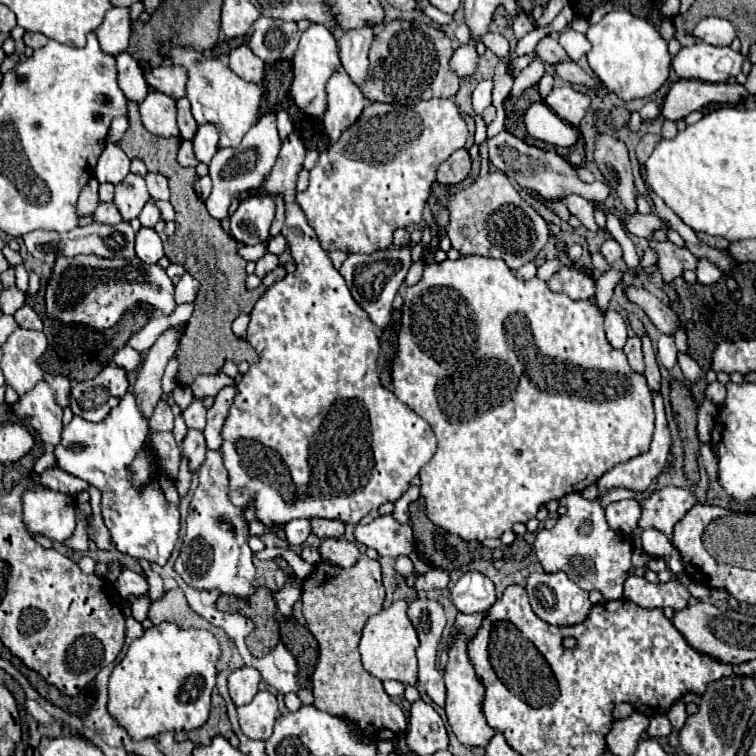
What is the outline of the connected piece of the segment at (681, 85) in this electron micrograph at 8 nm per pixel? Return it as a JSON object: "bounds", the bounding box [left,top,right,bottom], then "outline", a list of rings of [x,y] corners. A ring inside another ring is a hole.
{"bounds":[661,80,747,120],"outline":[[[679,80],[671,86],[661,106],[661,116],[665,120],[681,120],[687,114],[701,110],[705,104],[735,104],[747,98],[747,90],[737,82],[703,82],[703,80]]]}

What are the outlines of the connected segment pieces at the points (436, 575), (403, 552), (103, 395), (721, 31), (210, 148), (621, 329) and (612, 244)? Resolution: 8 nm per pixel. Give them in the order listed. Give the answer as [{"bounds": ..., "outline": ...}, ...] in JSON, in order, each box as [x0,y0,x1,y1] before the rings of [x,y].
[{"bounds":[413,568,449,592],"outline":[[[433,568],[427,574],[419,576],[415,580],[413,588],[419,592],[421,590],[443,590],[447,584],[449,584],[449,572],[445,572],[441,568]]]},{"bounds":[355,516,413,556],"outline":[[[379,516],[371,524],[355,526],[355,540],[375,548],[383,556],[409,556],[413,552],[411,526],[395,522],[393,516]]]},{"bounds":[69,364,129,422],"outline":[[[109,364],[93,380],[79,382],[71,388],[69,408],[75,416],[81,416],[89,422],[101,422],[111,408],[119,404],[127,392],[127,386],[129,382],[125,370]]]},{"bounds":[695,16,735,46],"outline":[[[709,16],[697,24],[695,36],[713,46],[731,46],[731,42],[735,38],[735,30],[733,30],[731,22],[727,22],[725,18]]]},{"bounds":[193,124,219,164],"outline":[[[203,124],[197,128],[195,132],[195,138],[193,138],[193,152],[195,152],[195,158],[203,164],[211,162],[213,154],[217,152],[217,146],[219,144],[219,132],[213,124]]]},{"bounds":[605,310,627,348],"outline":[[[615,310],[605,312],[605,334],[607,334],[607,340],[611,342],[613,348],[625,346],[627,326],[625,326],[625,320]]]},{"bounds":[601,238,623,266],"outline":[[[607,238],[605,240],[605,244],[601,246],[601,254],[603,254],[603,258],[607,260],[607,264],[609,266],[613,266],[623,254],[621,254],[621,246],[613,240],[613,238]]]}]

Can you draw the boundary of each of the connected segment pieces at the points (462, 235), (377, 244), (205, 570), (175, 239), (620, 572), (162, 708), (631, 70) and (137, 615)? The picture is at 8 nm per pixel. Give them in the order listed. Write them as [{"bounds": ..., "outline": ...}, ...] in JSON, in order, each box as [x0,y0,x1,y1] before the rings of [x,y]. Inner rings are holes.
[{"bounds":[435,172,549,270],"outline":[[[501,172],[477,178],[471,186],[457,192],[455,196],[437,188],[439,186],[435,186],[437,198],[451,198],[447,236],[451,238],[451,246],[457,248],[463,256],[475,254],[487,258],[501,258],[511,270],[515,270],[525,262],[533,262],[549,240],[547,222],[521,198],[509,178]]]},{"bounds":[297,98,467,254],"outline":[[[431,98],[415,106],[369,104],[359,120],[341,134],[339,142],[319,154],[319,162],[309,172],[309,188],[297,194],[297,202],[327,252],[343,250],[347,254],[359,254],[385,250],[393,242],[395,228],[417,226],[421,222],[437,166],[455,150],[463,148],[465,140],[467,126],[459,116],[459,108],[451,100]]]},{"bounds":[175,450,255,598],"outline":[[[209,450],[197,474],[199,474],[199,486],[189,504],[187,532],[183,538],[179,558],[175,560],[175,572],[195,590],[209,590],[209,592],[215,590],[237,598],[247,598],[253,594],[253,578],[255,578],[255,566],[251,562],[253,552],[247,546],[249,532],[247,532],[247,522],[241,520],[243,510],[235,508],[227,498],[229,478],[221,454]],[[217,520],[225,520],[231,524],[231,534],[233,534],[231,542],[229,540],[225,542],[221,538]]]},{"bounds":[121,102,265,386],"outline":[[[129,102],[129,130],[121,138],[123,152],[133,160],[139,158],[149,172],[153,172],[153,166],[159,174],[163,174],[169,180],[171,190],[171,204],[175,208],[175,234],[169,236],[163,242],[165,256],[173,262],[185,268],[193,278],[201,282],[201,288],[197,292],[197,298],[193,302],[195,310],[193,316],[183,332],[183,338],[179,338],[179,350],[175,352],[175,358],[179,362],[177,382],[181,386],[187,386],[193,382],[193,376],[197,374],[215,374],[221,370],[221,366],[227,360],[233,360],[235,364],[247,360],[249,364],[257,362],[257,352],[239,336],[233,334],[231,322],[243,314],[243,310],[251,310],[257,296],[265,292],[263,286],[255,290],[245,288],[245,260],[237,254],[237,244],[223,232],[221,222],[211,218],[207,214],[207,208],[203,200],[195,194],[193,182],[195,182],[195,170],[193,168],[181,168],[175,160],[179,138],[159,138],[147,132],[141,124],[139,106],[135,102]]]},{"bounds":[535,494,631,600],"outline":[[[567,494],[559,500],[559,504],[567,510],[563,516],[559,516],[557,524],[551,530],[539,530],[537,532],[537,540],[535,540],[535,552],[537,558],[543,566],[545,572],[565,572],[579,588],[591,592],[591,590],[599,590],[603,594],[605,600],[619,600],[623,598],[623,582],[629,576],[631,570],[631,542],[627,536],[615,532],[609,528],[607,520],[605,520],[605,510],[599,506],[599,500],[585,500],[581,494]]]},{"bounds":[107,622,219,740],"outline":[[[169,622],[153,626],[129,644],[125,658],[113,668],[107,686],[107,712],[133,740],[199,728],[209,716],[219,656],[219,642],[207,630],[183,630]]]},{"bounds":[585,10,671,100],"outline":[[[627,10],[609,12],[601,18],[601,22],[589,26],[585,36],[593,46],[587,54],[589,66],[605,84],[605,88],[617,94],[621,100],[647,98],[655,94],[669,78],[671,54],[667,50],[667,42],[647,20],[637,18]]]},{"bounds":[131,594,150,623],"outline":[[[148,594],[139,596],[131,605],[132,617],[142,623],[148,615],[150,599]]]}]

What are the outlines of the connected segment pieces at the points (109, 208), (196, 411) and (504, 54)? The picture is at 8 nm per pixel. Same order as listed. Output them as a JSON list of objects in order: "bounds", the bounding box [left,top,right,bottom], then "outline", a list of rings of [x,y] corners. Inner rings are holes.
[{"bounds":[93,204,121,224],"outline":[[[101,204],[93,212],[93,222],[97,222],[97,224],[119,224],[121,222],[121,214],[113,204]]]},{"bounds":[181,400,205,430],"outline":[[[193,400],[189,408],[185,408],[181,412],[187,428],[195,428],[195,430],[203,430],[205,426],[205,406],[201,404],[201,400]]]},{"bounds":[481,32,509,60],"outline":[[[489,32],[489,34],[485,34],[481,40],[483,40],[483,44],[485,44],[491,52],[495,52],[497,58],[501,58],[501,60],[509,58],[509,42],[507,42],[501,34]]]}]

